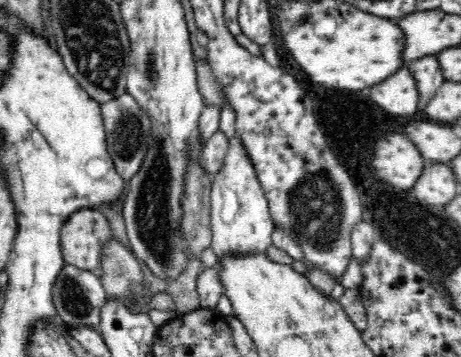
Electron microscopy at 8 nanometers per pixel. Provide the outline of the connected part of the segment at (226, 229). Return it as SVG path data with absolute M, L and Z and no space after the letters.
M237 132L229 138L229 148L221 168L213 174L210 194L212 243L217 258L229 253L265 251L272 243L274 222L265 191L252 159Z

